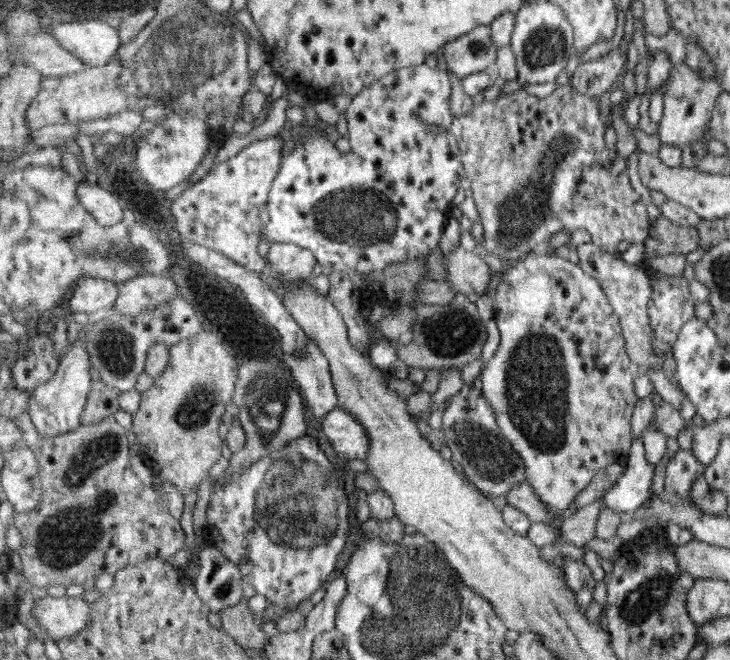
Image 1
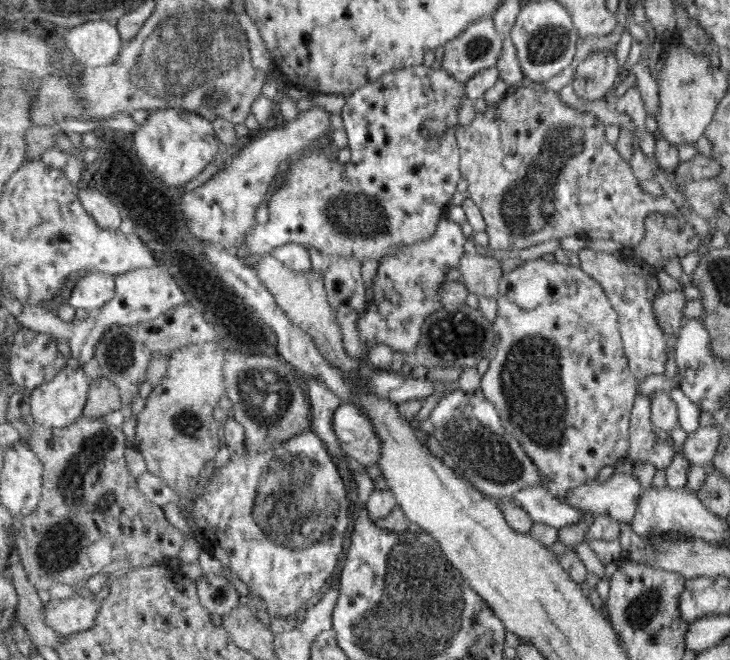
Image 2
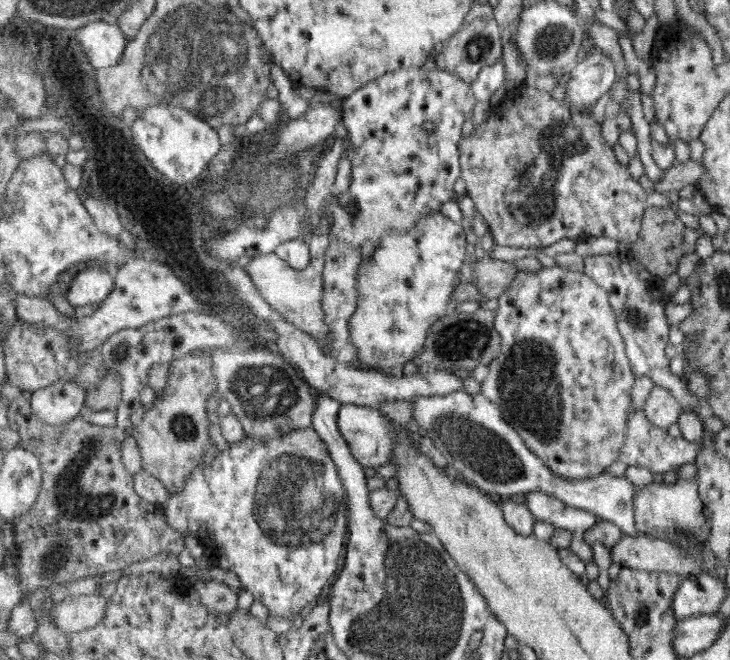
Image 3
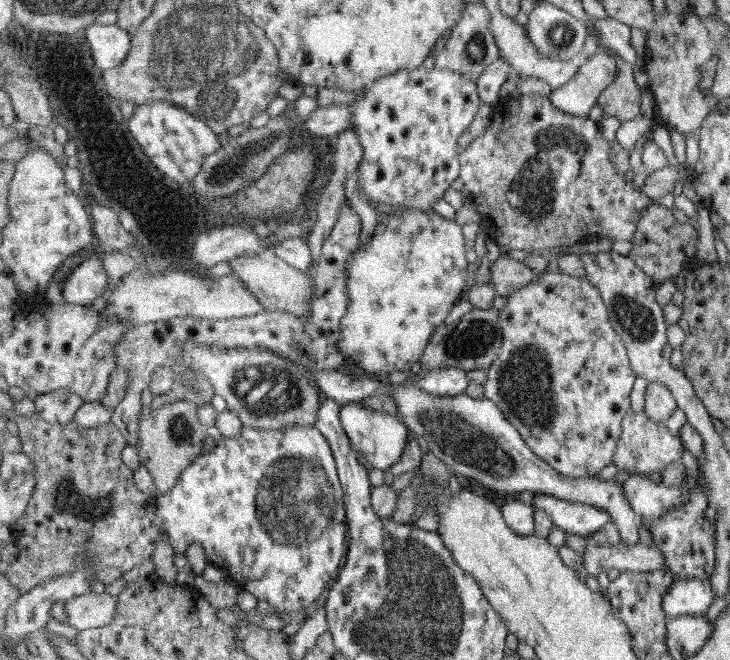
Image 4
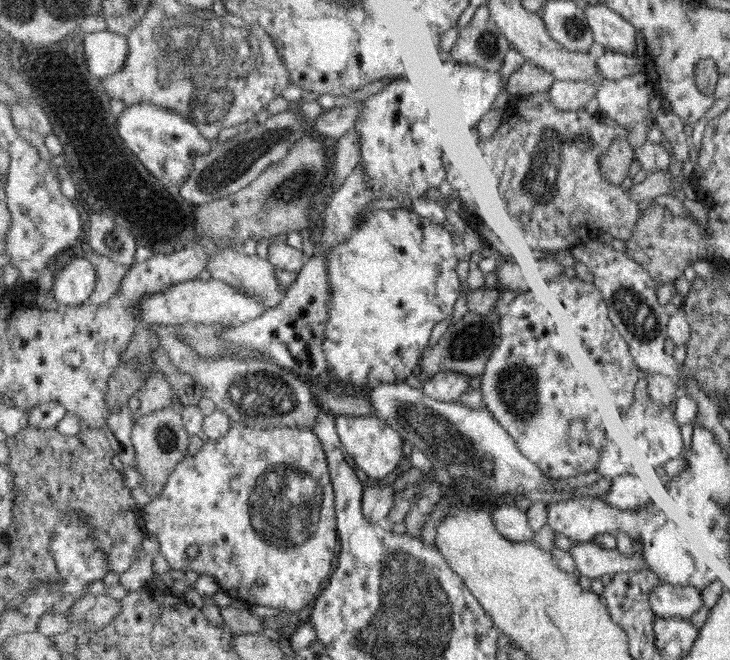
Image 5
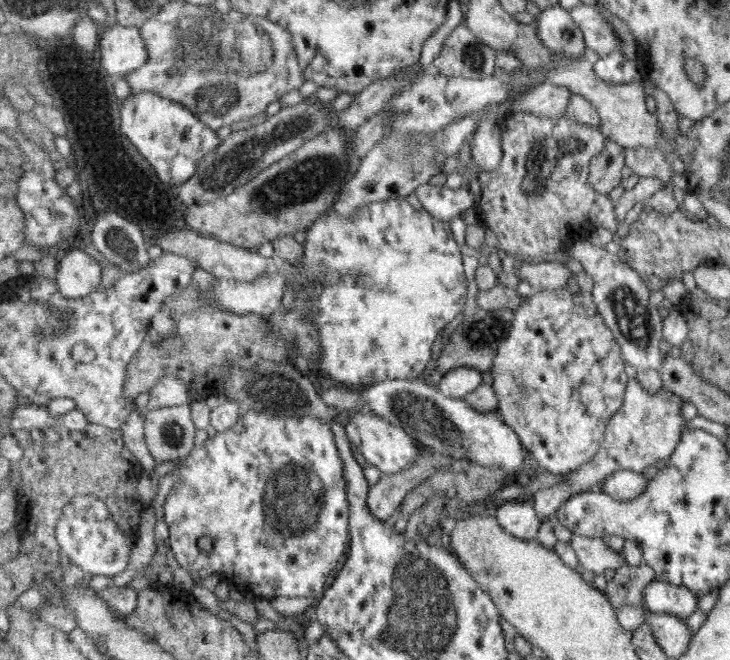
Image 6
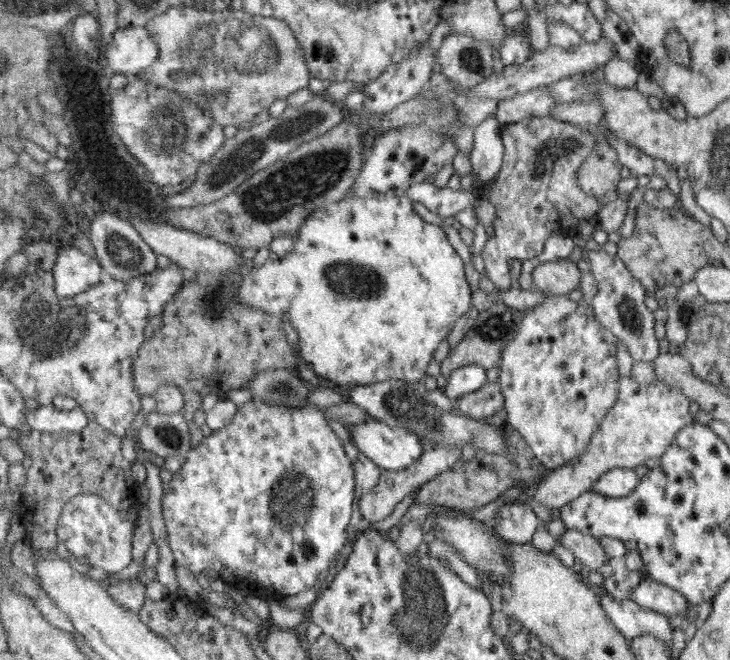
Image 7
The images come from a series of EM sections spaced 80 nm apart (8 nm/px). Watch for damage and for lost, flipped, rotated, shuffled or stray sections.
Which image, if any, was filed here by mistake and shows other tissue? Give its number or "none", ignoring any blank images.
none

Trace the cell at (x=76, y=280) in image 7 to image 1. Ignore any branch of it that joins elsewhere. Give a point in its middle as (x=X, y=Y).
(x=91, y=295)

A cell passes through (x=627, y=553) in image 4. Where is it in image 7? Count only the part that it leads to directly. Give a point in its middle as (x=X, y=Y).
(x=591, y=553)

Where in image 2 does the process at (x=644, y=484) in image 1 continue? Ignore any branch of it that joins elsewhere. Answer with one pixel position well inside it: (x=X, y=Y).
(x=620, y=496)

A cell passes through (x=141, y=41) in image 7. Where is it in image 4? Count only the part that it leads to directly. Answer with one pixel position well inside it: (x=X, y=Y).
(x=110, y=43)

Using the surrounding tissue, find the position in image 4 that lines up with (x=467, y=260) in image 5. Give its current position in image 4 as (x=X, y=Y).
(x=474, y=256)

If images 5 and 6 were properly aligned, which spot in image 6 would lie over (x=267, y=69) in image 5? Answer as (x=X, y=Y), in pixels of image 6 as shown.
(x=272, y=66)

